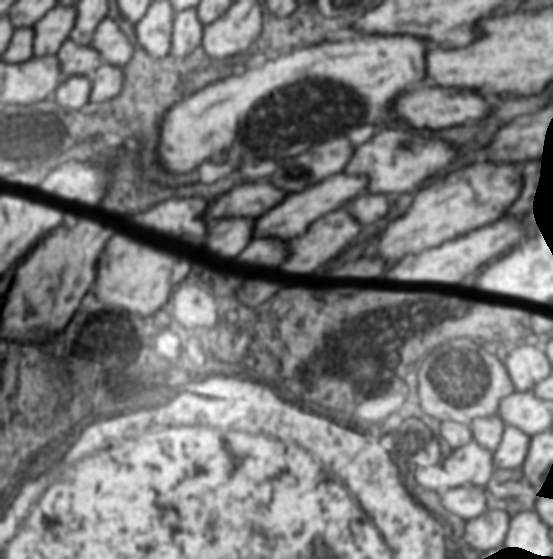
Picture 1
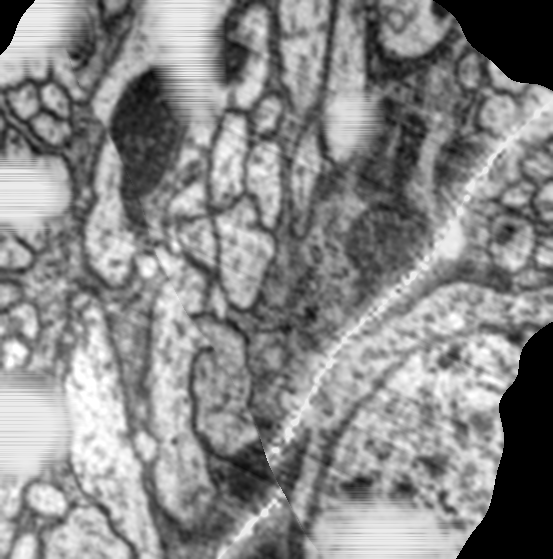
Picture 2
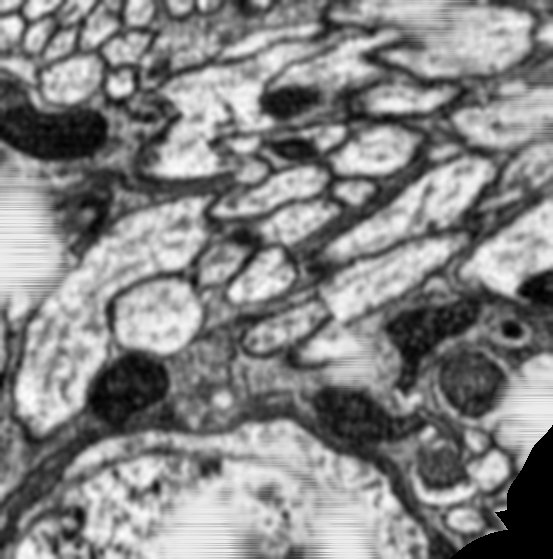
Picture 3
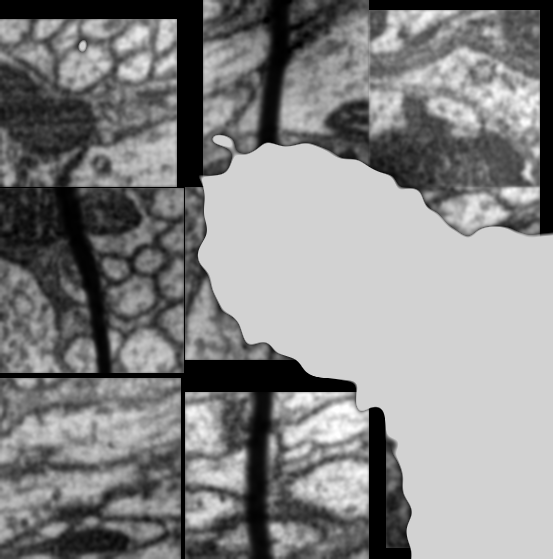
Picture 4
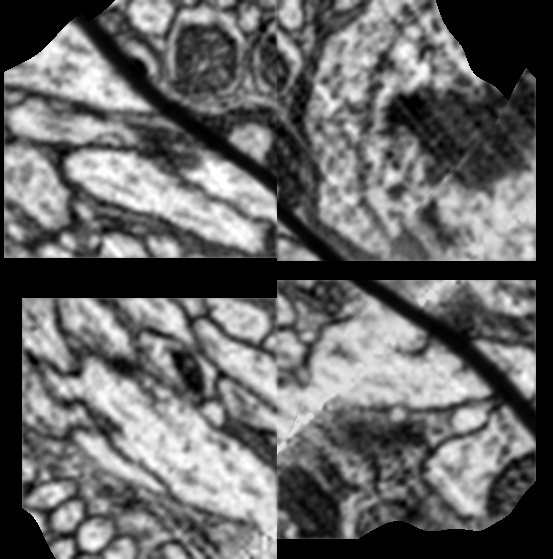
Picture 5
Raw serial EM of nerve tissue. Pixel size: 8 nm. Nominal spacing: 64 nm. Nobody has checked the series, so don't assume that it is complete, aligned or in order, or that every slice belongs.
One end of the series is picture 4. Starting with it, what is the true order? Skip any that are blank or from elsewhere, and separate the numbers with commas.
4, 5, 3, 1, 2

